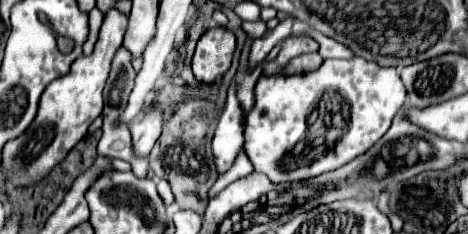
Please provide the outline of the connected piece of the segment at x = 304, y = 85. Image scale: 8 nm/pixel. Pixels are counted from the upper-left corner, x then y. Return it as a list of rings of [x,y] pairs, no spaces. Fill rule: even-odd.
[[[357,56],[349,60],[325,60],[317,70],[305,74],[261,74],[253,92],[255,104],[245,122],[245,154],[253,162],[253,170],[269,176],[271,182],[301,182],[349,164],[383,138],[393,114],[407,100],[407,90],[397,68],[377,66]],[[327,90],[339,90],[339,94],[343,94],[349,104],[349,118],[345,132],[323,156],[309,156],[309,148],[303,146],[307,138],[307,118]]]

